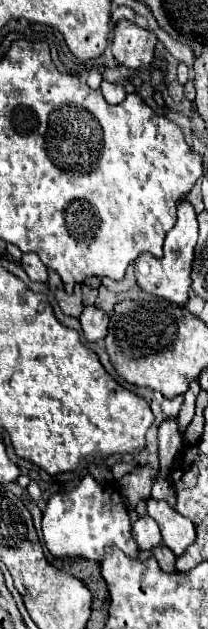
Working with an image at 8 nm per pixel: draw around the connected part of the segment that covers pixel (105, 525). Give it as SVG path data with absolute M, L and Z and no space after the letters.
M87 474L73 490L57 492L47 500L41 528L45 546L55 558L87 558L101 562L105 546L117 546L131 558L137 558L139 554L137 542L131 534L127 506L119 494L119 488L103 486L91 474Z

